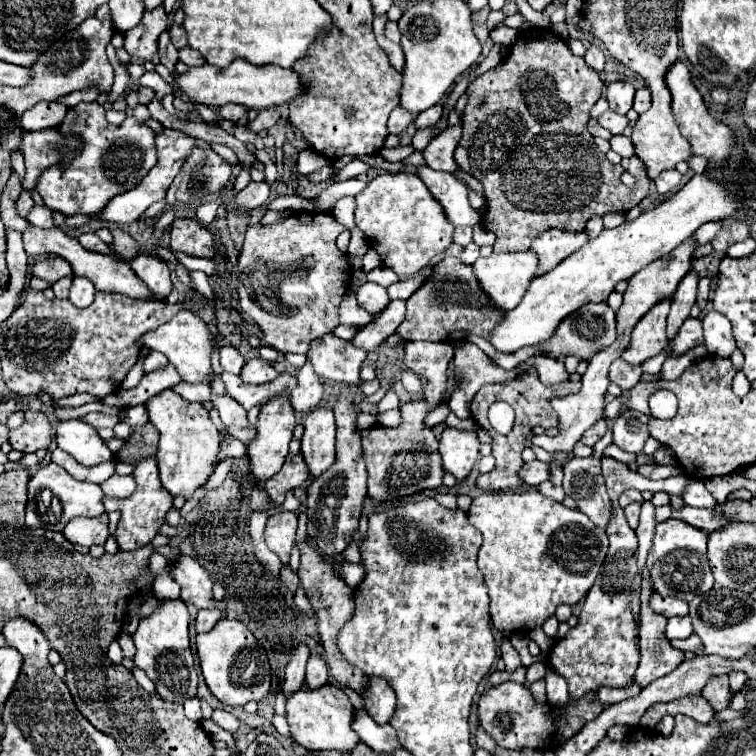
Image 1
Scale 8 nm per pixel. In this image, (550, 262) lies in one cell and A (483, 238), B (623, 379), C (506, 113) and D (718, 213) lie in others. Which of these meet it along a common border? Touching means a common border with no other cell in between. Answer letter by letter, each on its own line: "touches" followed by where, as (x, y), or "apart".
A: apart
B: apart
C: touches (557, 229)
D: touches (563, 260)

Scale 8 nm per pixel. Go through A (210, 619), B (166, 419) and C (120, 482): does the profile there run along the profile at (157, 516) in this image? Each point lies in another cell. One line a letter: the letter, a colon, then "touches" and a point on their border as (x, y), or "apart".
A: apart
B: touches (160, 479)
C: touches (133, 490)

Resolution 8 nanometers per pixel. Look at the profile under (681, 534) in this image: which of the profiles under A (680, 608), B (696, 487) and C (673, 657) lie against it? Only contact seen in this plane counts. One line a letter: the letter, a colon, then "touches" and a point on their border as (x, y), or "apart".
A: touches (671, 597)
B: apart
C: touches (648, 580)

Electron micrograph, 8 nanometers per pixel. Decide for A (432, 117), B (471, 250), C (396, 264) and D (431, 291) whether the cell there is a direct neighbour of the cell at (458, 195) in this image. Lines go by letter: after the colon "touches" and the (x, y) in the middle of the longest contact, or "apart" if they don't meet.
A: apart
B: apart
C: touches (434, 198)
D: apart

